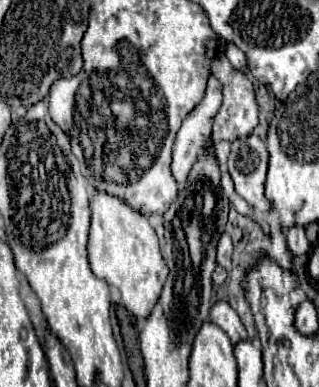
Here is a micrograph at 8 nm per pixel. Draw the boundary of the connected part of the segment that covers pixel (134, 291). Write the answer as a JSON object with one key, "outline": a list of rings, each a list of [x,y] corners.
{"outline":[[[98,191],[90,201],[90,211],[92,225],[88,253],[92,273],[104,279],[108,285],[118,287],[122,295],[122,305],[136,319],[146,319],[154,309],[168,275],[168,267],[166,261],[162,259],[156,231],[152,229],[144,215],[132,211],[122,199],[102,191]]]}

